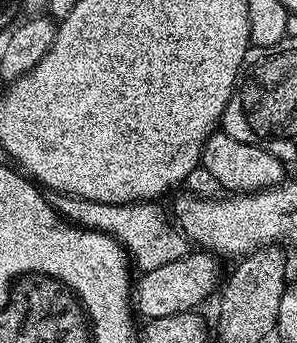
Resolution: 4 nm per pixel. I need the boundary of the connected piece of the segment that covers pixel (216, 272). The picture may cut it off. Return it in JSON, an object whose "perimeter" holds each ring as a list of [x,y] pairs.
{"perimeter":[[[196,249],[188,252],[187,255],[179,258],[178,261],[159,266],[158,269],[141,274],[134,289],[134,303],[137,312],[139,314],[141,312],[145,316],[144,318],[149,320],[193,312],[196,308],[199,308],[198,305],[200,303],[204,302],[211,294],[213,296],[219,290],[224,277],[224,268],[222,269],[220,263],[222,261],[219,256],[203,249]]]}

